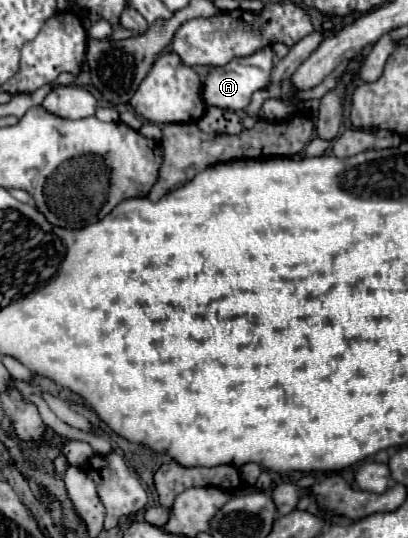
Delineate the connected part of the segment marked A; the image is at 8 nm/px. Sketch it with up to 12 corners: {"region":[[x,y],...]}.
{"region":[[271,46],[209,68],[205,104],[243,110],[269,84]]}

